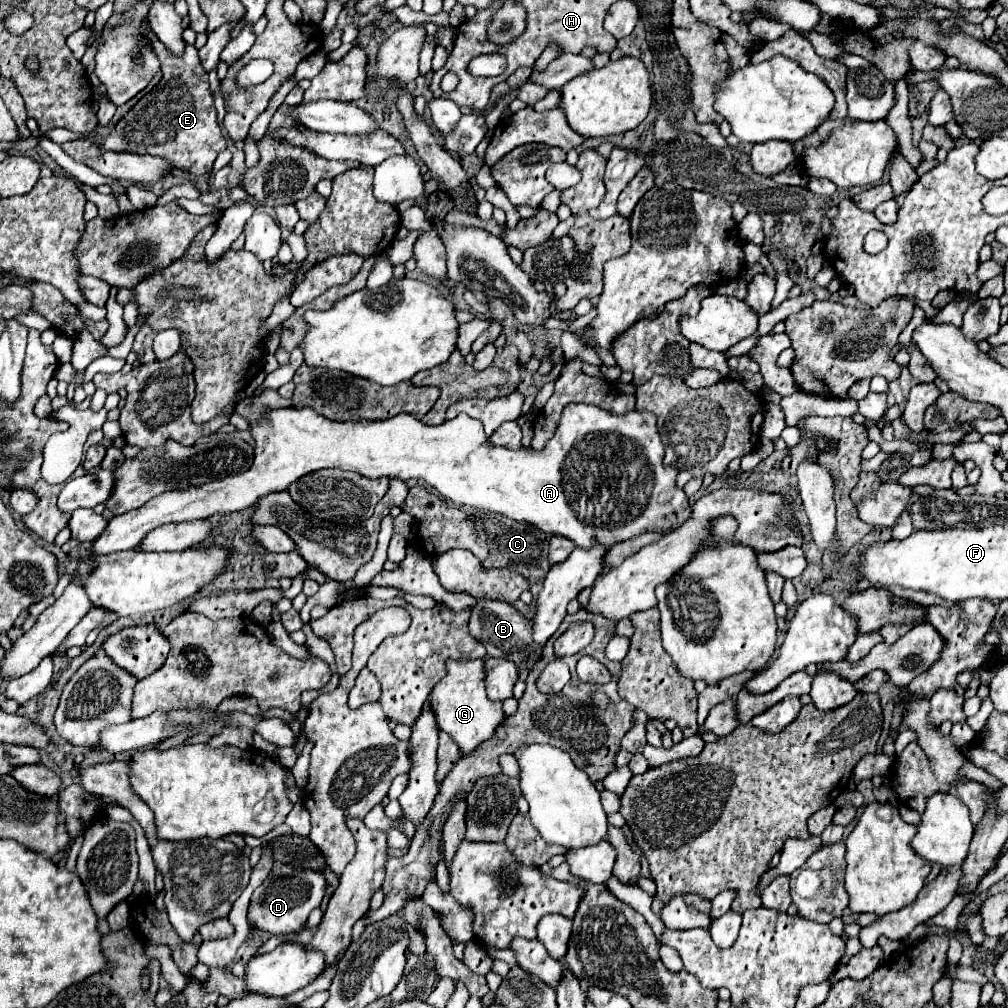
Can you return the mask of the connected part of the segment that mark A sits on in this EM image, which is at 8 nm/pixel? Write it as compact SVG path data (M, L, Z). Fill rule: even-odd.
M570 403L562 413L556 435L546 443L542 451L510 451L506 447L496 447L486 439L482 423L466 413L460 413L458 417L444 421L438 427L430 427L408 413L400 413L380 421L330 421L308 407L288 407L270 411L262 423L250 423L250 427L252 437L256 441L256 459L246 473L238 477L224 477L202 487L190 487L186 491L168 491L158 495L156 499L150 499L140 509L132 509L128 513L112 517L102 535L90 543L88 563L92 563L96 555L110 555L116 551L134 549L144 539L144 535L148 535L148 531L160 525L206 519L216 513L230 513L252 507L264 495L286 491L300 477L324 467L338 467L342 471L354 471L372 479L424 479L442 497L458 505L480 507L494 513L502 513L514 521L532 523L546 533L572 539L578 547L590 547L592 539L610 545L646 531L670 533L690 517L688 497L682 489L676 487L678 471L674 467L662 465L664 445L656 431L656 419L650 413L632 411L628 415L618 417L596 405ZM494 489L502 489L502 503L494 499Z

